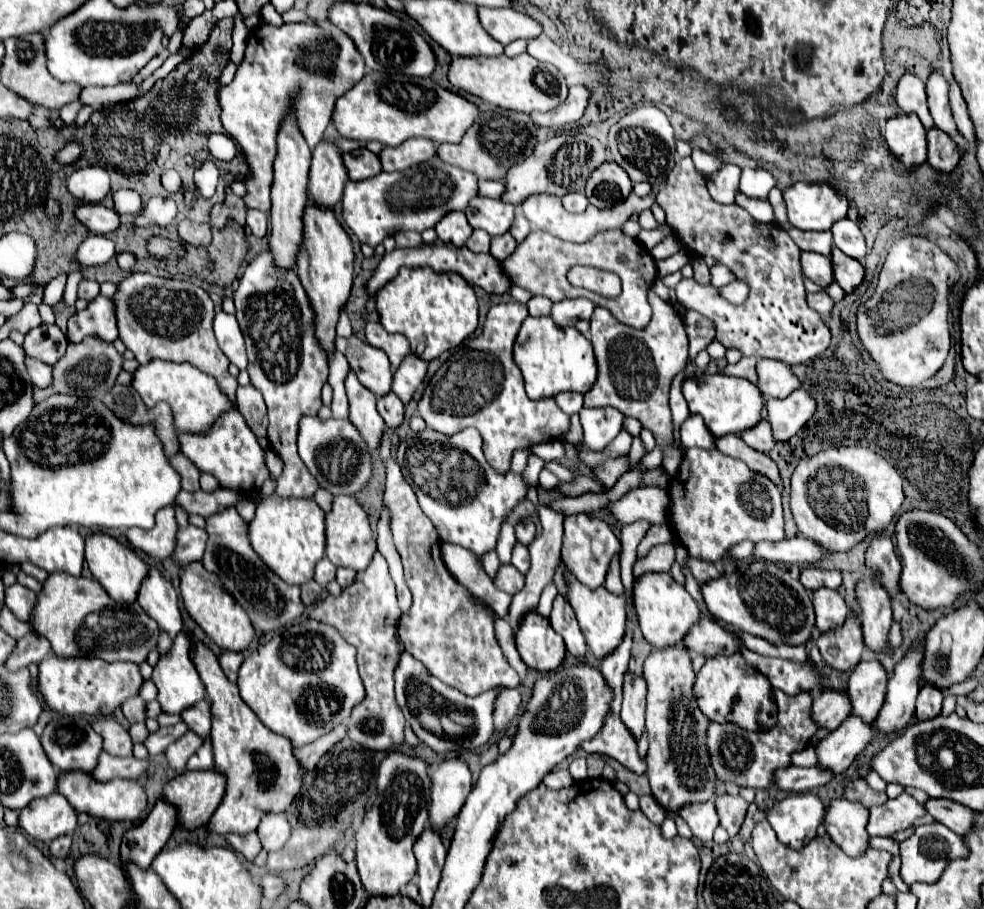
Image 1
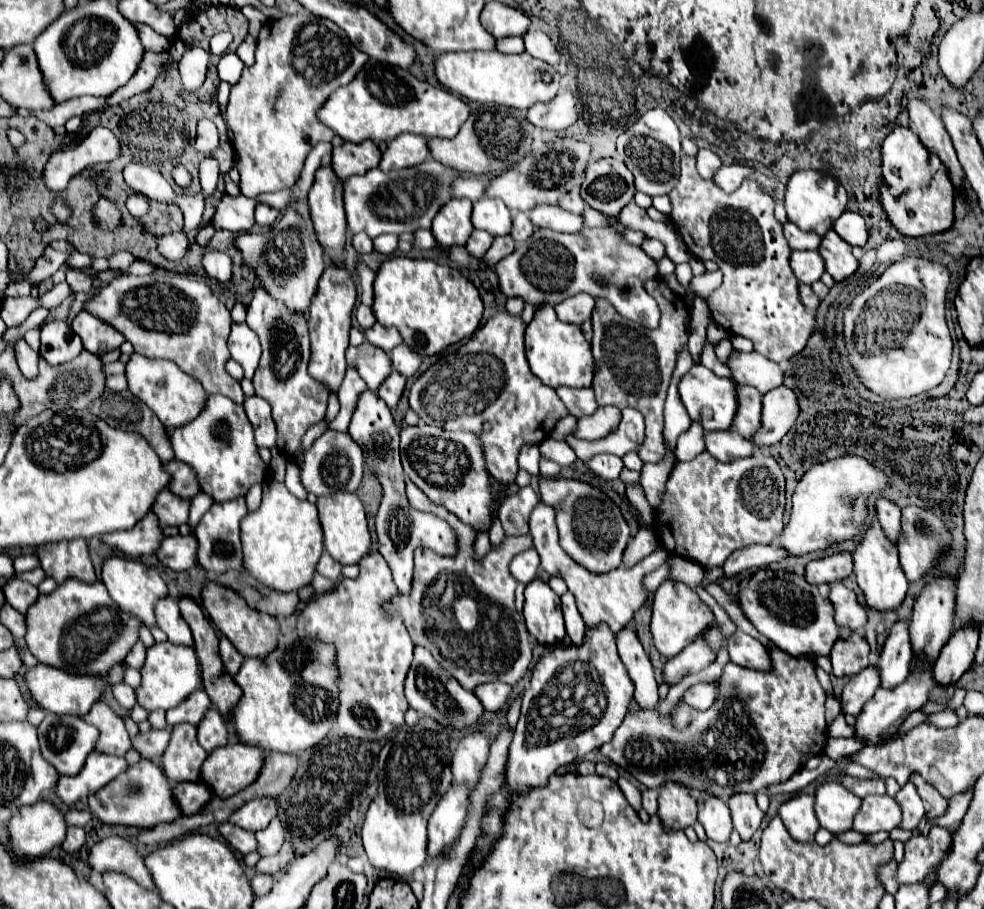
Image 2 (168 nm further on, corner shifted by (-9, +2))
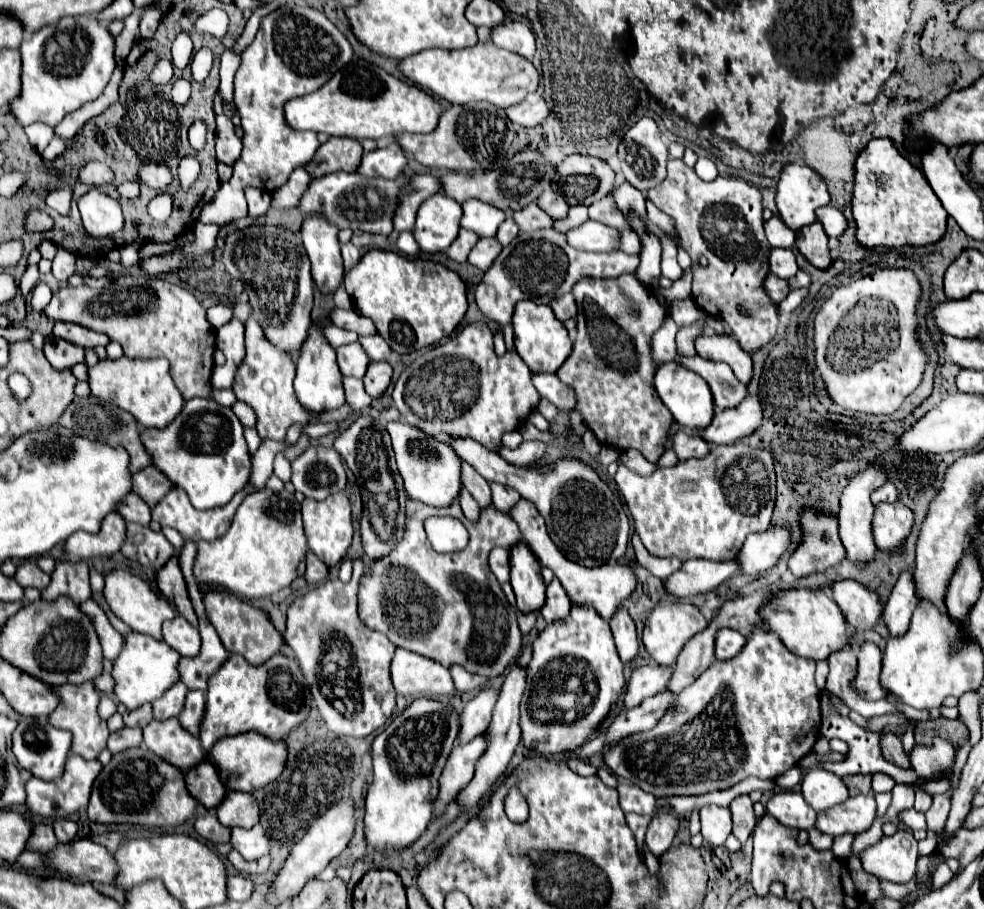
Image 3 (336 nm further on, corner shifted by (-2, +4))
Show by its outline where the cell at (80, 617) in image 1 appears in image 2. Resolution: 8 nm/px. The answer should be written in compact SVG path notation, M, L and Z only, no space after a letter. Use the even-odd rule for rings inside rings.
M67 578L51 594L41 594L27 612L29 652L47 666L63 668L73 674L107 674L111 664L125 660L139 642L141 620L113 606L103 582L87 584L79 578Z

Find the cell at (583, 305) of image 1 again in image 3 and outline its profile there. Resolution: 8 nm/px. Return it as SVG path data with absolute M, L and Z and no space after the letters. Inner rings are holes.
M564 294L564 296L556 298L556 300L552 302L552 310L554 310L554 316L556 316L560 322L564 322L564 320L568 320L568 318L574 318L574 316L576 316L576 302L574 302L572 294Z

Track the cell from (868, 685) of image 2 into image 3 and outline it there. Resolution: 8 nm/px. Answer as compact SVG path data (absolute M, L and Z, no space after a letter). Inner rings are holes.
M864 642L862 648L858 650L858 676L854 680L854 688L868 700L882 700L888 694L880 686L880 670L882 670L880 648L872 642Z

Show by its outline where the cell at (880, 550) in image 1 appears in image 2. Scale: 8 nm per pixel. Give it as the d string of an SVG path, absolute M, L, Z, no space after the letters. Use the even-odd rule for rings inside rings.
M879 498L877 500L877 516L879 516L879 524L881 524L881 530L885 532L887 540L891 544L897 544L897 538L901 532L901 510L893 502Z

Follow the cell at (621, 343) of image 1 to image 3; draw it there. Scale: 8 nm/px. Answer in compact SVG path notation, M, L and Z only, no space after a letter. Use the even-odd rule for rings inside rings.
M622 274L614 280L582 278L574 284L572 296L578 304L578 338L570 358L560 366L556 376L562 380L562 384L574 390L574 410L584 416L586 426L596 434L600 444L612 446L616 450L636 448L644 454L646 460L656 462L666 450L666 436L672 426L672 414L668 414L668 408L660 402L660 398L656 398L656 390L652 390L652 374L656 372L656 366L652 366L652 358L648 358L648 338L652 338L652 334L660 328L664 314L668 314L666 306L658 302L652 290L644 290L644 286L636 282L634 274Z

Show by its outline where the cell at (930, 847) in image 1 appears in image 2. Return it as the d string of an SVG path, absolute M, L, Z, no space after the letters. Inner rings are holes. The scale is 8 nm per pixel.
M933 826L927 836L915 834L905 842L905 858L897 868L897 878L901 884L917 884L927 874L931 874L937 864L951 850L951 832L943 826Z

